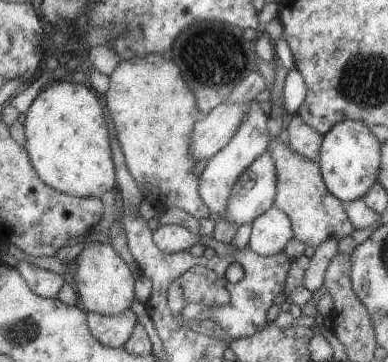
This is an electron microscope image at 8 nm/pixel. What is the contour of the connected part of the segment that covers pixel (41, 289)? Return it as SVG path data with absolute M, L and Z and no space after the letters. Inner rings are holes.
M23 260L16 267L30 289L40 297L54 299L59 294L60 289L64 287L62 274L39 268Z

